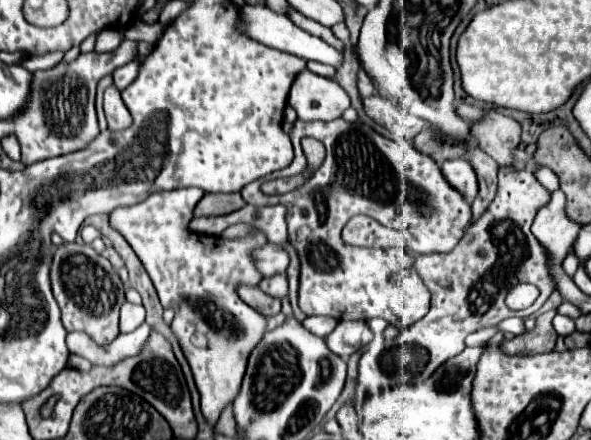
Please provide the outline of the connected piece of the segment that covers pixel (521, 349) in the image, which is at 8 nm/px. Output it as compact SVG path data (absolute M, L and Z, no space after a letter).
M543 313L541 317L537 317L535 329L517 335L511 341L503 341L501 349L507 355L537 355L537 353L549 353L555 349L555 341L557 341L557 333L551 325L555 313Z

